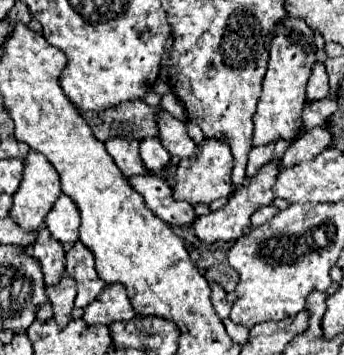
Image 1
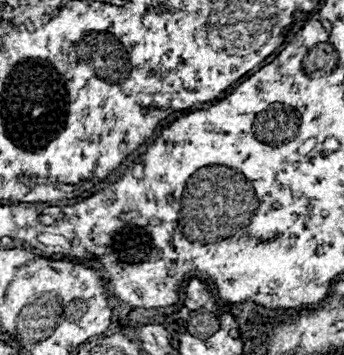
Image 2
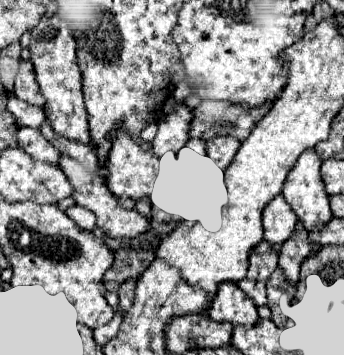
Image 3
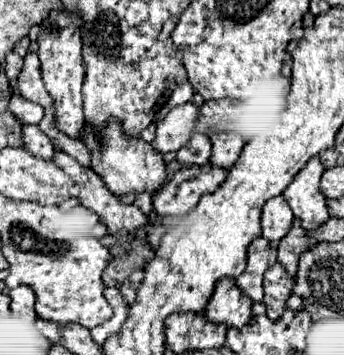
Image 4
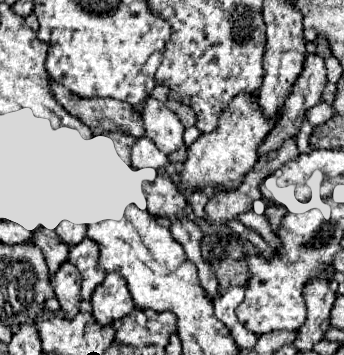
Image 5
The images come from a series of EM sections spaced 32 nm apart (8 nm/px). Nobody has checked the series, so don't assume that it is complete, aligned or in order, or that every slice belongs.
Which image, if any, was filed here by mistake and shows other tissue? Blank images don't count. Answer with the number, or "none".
2

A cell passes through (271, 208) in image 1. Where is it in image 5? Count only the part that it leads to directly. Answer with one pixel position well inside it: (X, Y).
(254, 220)

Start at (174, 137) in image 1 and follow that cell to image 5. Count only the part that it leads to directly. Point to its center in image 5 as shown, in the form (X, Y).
(162, 127)

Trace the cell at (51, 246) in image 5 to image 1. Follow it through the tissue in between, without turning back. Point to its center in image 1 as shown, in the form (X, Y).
(47, 251)

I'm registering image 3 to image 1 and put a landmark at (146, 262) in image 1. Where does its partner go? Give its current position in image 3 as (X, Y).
(197, 262)

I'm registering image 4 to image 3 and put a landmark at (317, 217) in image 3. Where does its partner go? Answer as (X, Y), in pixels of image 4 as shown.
(316, 217)

